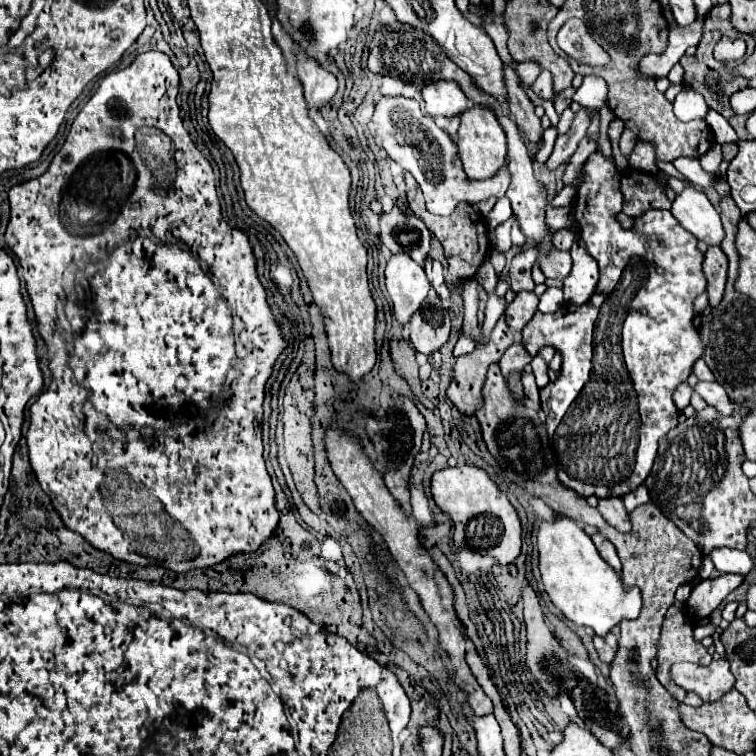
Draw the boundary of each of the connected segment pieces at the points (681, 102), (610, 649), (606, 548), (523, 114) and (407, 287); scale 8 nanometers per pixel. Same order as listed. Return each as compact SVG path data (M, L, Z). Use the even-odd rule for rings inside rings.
M684 87L676 99L674 99L674 113L682 121L692 121L692 119L706 119L708 115L708 105L704 103L702 95L696 91Z
M610 631L608 635L604 635L604 637L598 637L598 635L594 635L594 647L596 647L596 651L598 651L598 655L600 655L600 659L604 661L604 663L610 663L612 659L614 659L614 653L616 653L616 649L618 649L618 641L616 641L618 637L614 635L614 631Z
M596 533L596 535L592 535L592 541L594 541L594 545L596 545L596 549L598 549L598 553L600 553L600 557L620 575L620 571L622 571L622 565L620 565L620 559L618 559L618 555L616 555L616 549L614 549L614 545L604 537L604 535L600 535L600 533Z
M504 65L502 73L504 73L508 111L512 113L520 131L526 135L528 145L532 147L532 153L534 153L534 151L538 151L536 145L542 139L542 127L540 127L540 119L534 113L534 103L530 101L526 91L520 87L514 65Z
M396 253L388 259L384 277L396 319L400 323L408 323L430 291L424 267L418 265L410 255Z

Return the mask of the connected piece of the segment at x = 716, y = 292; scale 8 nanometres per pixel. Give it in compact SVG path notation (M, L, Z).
M710 247L704 255L704 275L708 279L708 303L710 307L716 307L722 299L722 291L726 285L726 271L728 271L728 259L720 247Z

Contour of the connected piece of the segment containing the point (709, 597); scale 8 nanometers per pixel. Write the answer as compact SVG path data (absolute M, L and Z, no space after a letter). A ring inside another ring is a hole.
M720 575L716 579L706 579L706 581L700 581L690 597L682 603L682 611L690 611L690 615L694 619L706 619L720 603L722 599L742 583L742 575Z

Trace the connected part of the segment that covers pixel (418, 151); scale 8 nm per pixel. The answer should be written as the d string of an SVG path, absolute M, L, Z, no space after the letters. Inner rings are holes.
M382 97L376 103L374 115L372 115L376 137L380 139L384 151L392 161L396 161L404 171L412 173L412 177L418 181L424 197L426 197L426 209L434 215L450 215L458 201L484 201L490 197L504 197L510 175L506 169L498 171L494 179L486 181L474 181L468 183L466 175L462 171L462 163L458 163L458 147L452 143L446 131L442 131L434 119L426 113L422 113L420 103L416 99L408 97Z

